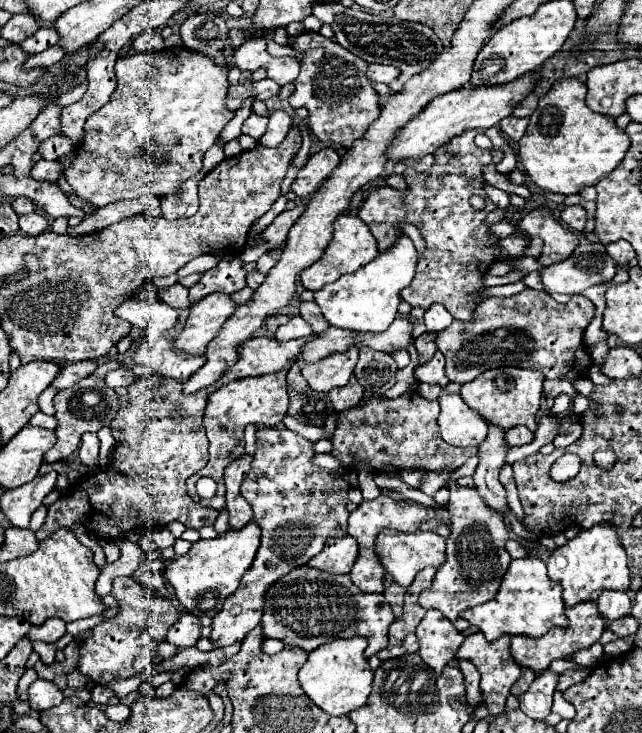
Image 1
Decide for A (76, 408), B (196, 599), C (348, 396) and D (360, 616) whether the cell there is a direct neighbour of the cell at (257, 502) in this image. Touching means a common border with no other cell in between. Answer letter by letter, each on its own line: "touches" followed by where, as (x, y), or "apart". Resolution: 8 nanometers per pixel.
A: apart
B: touches (246, 569)
C: apart
D: touches (272, 586)

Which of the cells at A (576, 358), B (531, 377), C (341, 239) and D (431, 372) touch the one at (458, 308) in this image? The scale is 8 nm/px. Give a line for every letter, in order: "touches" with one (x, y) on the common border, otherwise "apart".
A: touches (474, 315)
B: apart
C: touches (371, 231)
D: apart

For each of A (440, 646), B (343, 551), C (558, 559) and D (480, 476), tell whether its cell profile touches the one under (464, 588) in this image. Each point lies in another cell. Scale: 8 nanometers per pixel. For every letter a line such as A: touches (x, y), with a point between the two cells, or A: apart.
A: touches (446, 617)
B: apart
C: apart
D: touches (486, 503)

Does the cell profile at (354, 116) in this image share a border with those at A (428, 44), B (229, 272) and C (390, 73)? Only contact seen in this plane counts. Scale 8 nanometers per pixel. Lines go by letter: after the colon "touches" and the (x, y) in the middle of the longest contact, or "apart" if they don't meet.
A: touches (351, 51)
B: apart
C: touches (367, 76)

